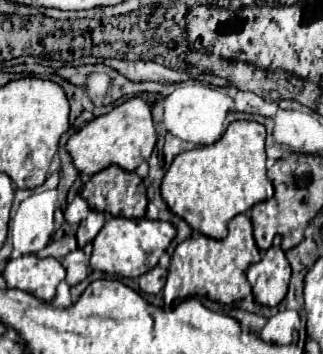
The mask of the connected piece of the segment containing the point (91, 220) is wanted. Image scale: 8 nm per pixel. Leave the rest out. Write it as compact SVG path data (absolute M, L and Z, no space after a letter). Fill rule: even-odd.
M92 210L92 212L80 222L80 226L78 226L78 232L76 232L76 236L78 236L78 248L84 248L88 242L92 242L92 240L96 238L96 234L102 230L104 222L106 222L104 212Z

